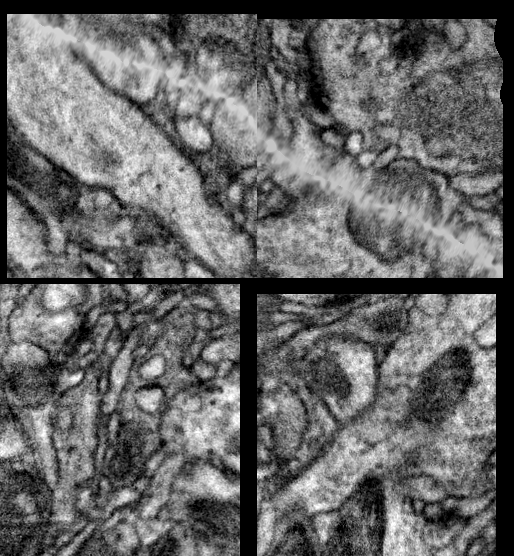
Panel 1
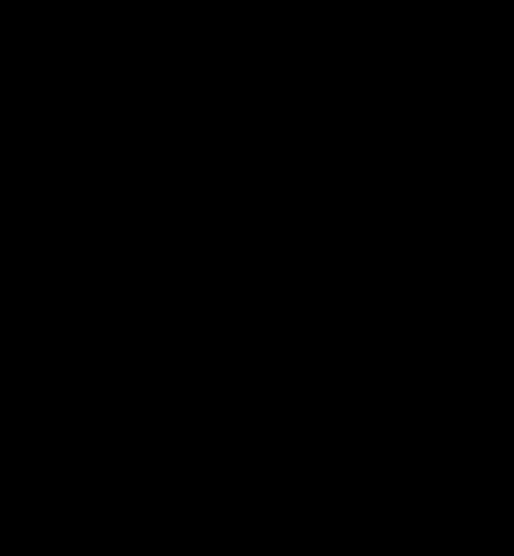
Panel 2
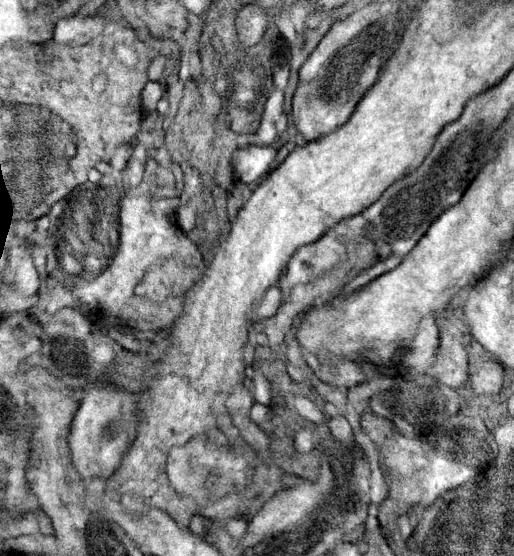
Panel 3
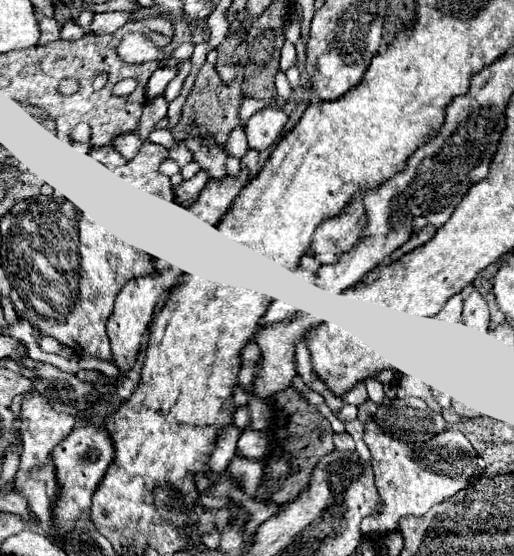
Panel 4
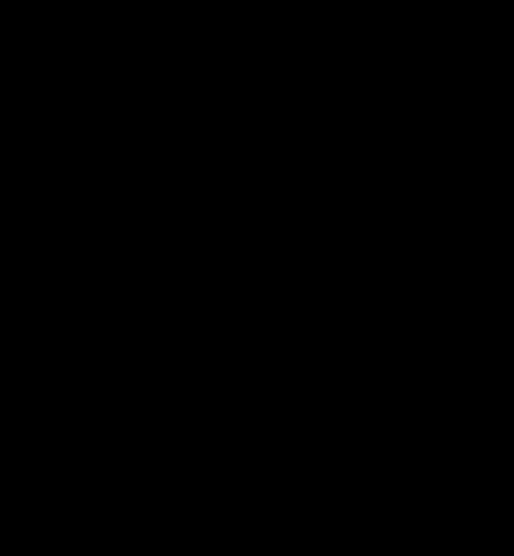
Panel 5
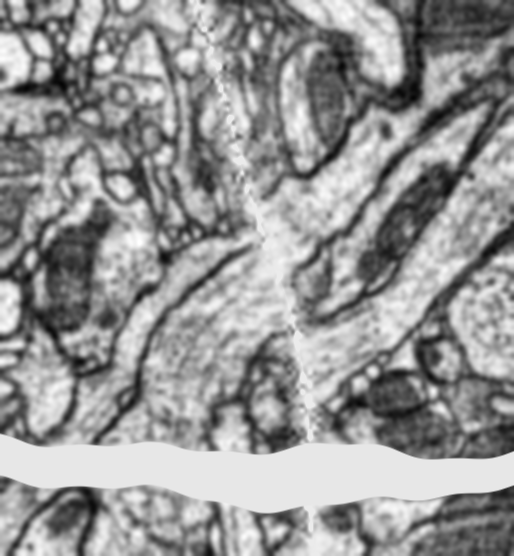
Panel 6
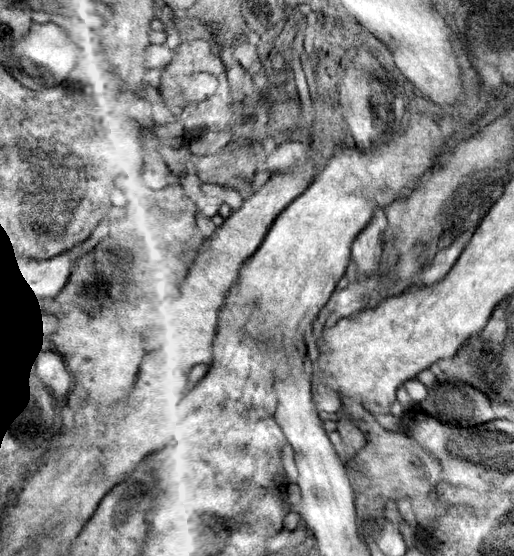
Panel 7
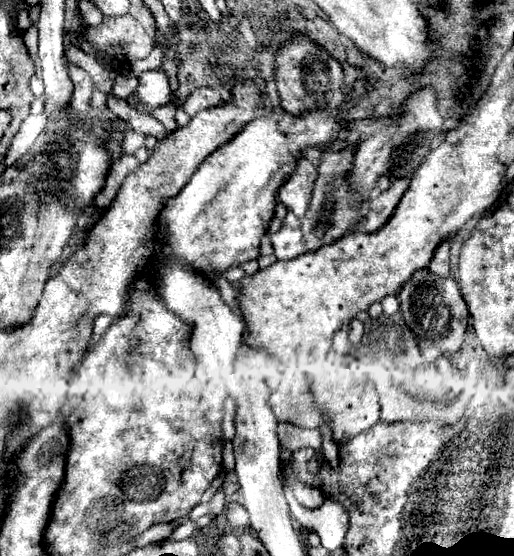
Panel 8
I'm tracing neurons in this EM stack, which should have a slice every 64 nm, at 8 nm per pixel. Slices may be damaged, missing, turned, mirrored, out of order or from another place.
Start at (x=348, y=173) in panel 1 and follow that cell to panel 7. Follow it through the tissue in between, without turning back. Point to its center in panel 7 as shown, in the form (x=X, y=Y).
(x=156, y=175)

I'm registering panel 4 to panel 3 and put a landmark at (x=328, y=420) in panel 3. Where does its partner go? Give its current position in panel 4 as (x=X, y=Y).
(x=334, y=436)

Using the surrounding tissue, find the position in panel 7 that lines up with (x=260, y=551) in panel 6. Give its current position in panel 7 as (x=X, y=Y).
(x=332, y=465)

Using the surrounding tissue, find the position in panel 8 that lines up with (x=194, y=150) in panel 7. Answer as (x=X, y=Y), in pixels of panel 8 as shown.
(x=118, y=69)

